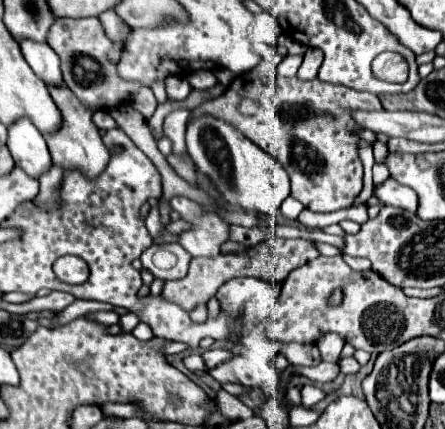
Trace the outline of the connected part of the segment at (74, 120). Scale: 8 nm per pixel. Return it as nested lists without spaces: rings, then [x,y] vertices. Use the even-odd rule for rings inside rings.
[[[48,87],[48,89],[50,89],[50,95],[52,95],[54,103],[62,111],[62,119],[64,119],[64,125],[58,133],[46,135],[48,149],[50,149],[54,165],[62,167],[64,171],[70,171],[70,169],[80,171],[86,179],[100,177],[102,171],[106,169],[108,161],[110,161],[110,151],[104,145],[98,127],[92,123],[92,113],[94,111],[90,111],[90,107],[82,107],[82,103],[78,103],[76,95],[70,89],[66,89],[66,91],[58,91],[58,87]]]

